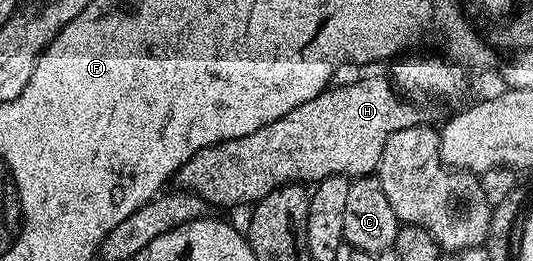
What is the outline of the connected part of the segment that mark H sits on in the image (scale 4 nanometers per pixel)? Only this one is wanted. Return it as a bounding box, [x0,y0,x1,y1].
[174,79,421,207]

